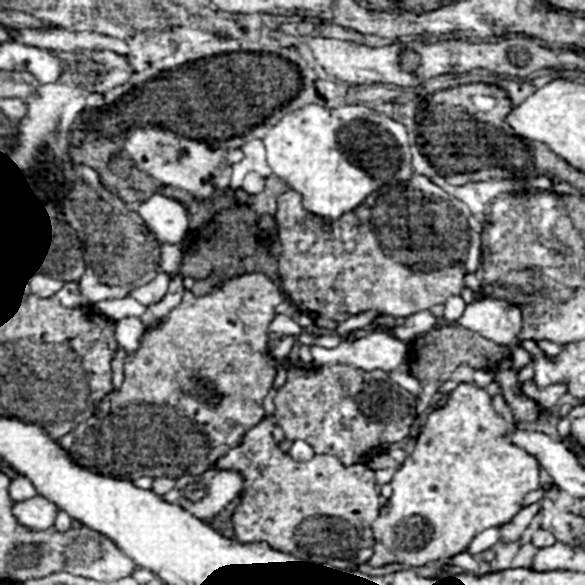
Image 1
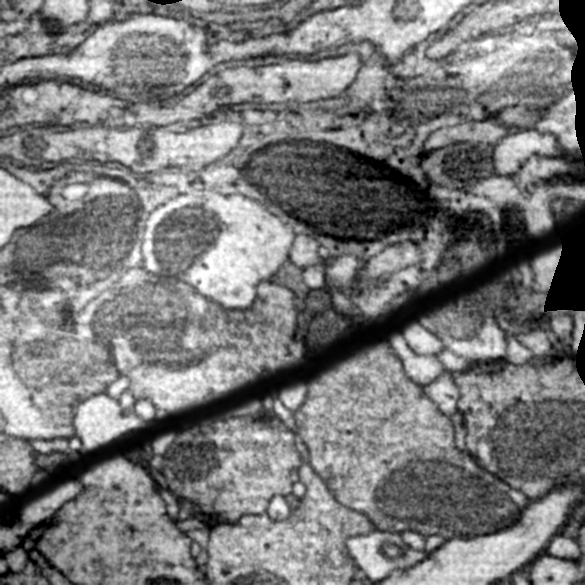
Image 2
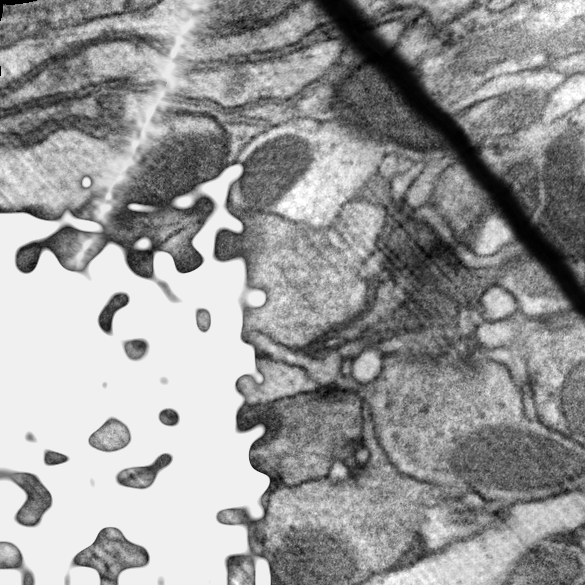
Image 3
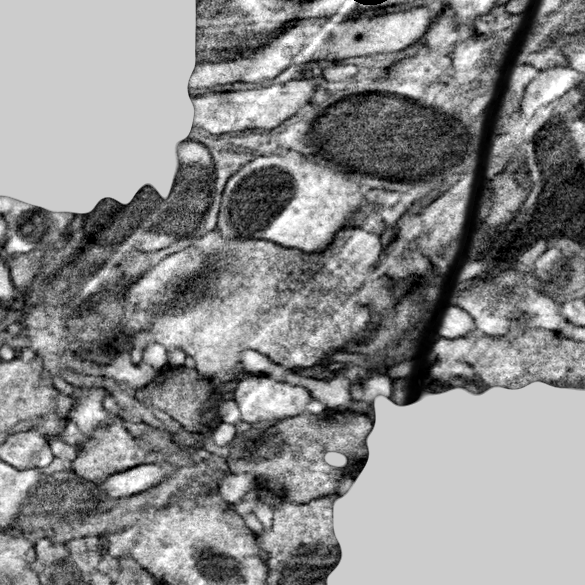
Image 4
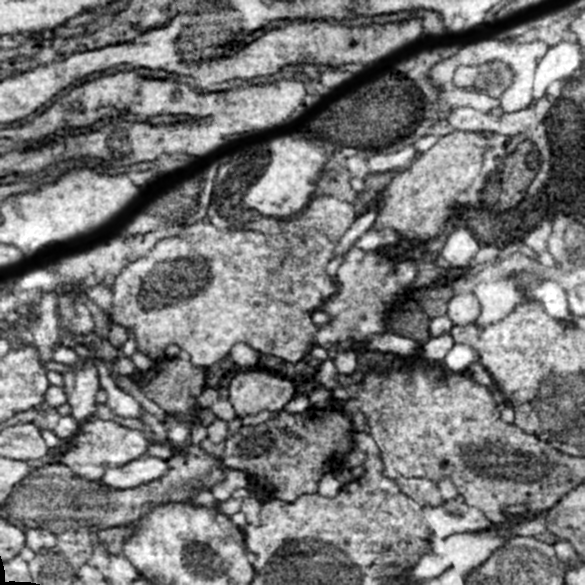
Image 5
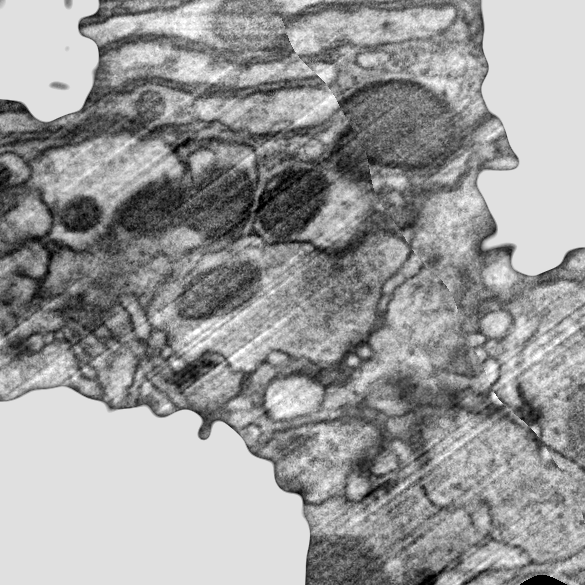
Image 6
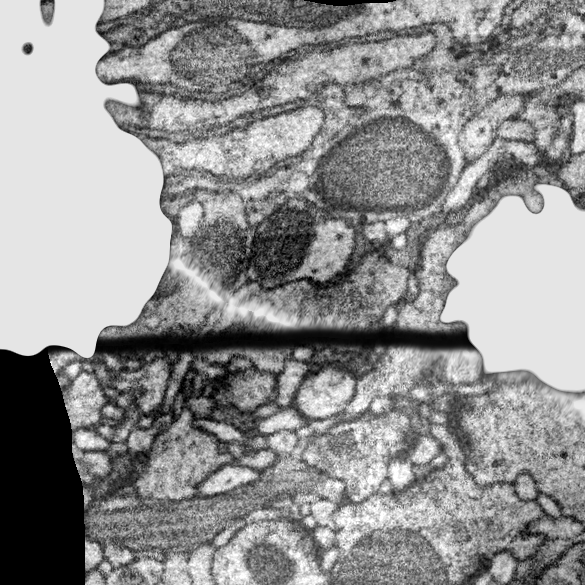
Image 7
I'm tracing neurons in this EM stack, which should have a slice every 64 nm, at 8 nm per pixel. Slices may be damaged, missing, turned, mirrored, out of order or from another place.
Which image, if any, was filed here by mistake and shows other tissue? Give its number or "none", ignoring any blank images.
none

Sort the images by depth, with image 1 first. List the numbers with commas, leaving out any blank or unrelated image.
1, 2, 3, 4, 5, 6, 7

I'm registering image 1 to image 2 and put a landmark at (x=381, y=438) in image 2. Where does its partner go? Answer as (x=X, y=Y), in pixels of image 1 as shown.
(x=194, y=385)

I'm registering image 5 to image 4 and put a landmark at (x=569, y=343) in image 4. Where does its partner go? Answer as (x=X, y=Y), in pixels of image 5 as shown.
(x=571, y=332)

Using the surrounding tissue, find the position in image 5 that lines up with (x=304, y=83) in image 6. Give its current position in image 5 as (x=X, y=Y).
(x=253, y=79)

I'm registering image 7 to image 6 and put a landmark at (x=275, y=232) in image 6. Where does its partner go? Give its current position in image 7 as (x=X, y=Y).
(x=271, y=276)

